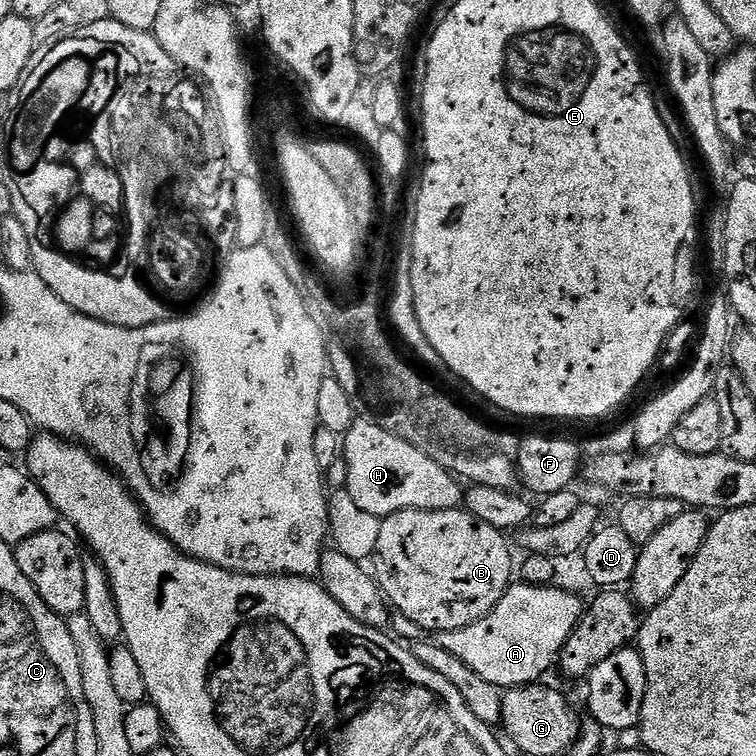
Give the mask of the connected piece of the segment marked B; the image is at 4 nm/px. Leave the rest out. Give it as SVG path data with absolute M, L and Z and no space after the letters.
M463 507L427 512L402 510L380 521L378 544L374 555L374 575L389 605L410 622L424 627L429 634L470 626L487 615L514 580L512 552L503 531L470 514Z

